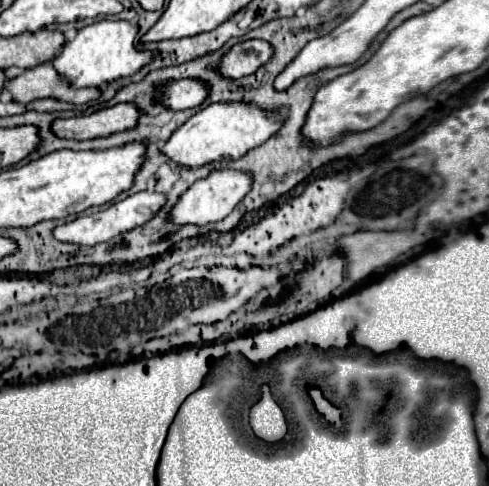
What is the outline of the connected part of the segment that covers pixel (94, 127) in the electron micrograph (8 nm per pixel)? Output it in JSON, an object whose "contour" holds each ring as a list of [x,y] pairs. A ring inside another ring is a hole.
{"contour":[[[119,103],[91,115],[55,119],[51,123],[51,131],[65,139],[95,139],[117,133],[121,129],[131,129],[133,125],[137,125],[137,109],[133,109],[133,105]]]}

